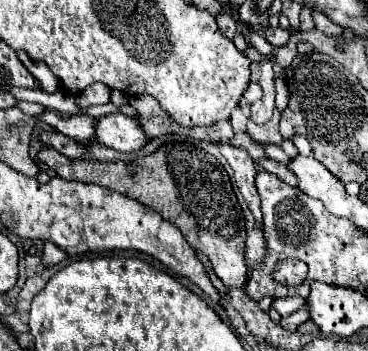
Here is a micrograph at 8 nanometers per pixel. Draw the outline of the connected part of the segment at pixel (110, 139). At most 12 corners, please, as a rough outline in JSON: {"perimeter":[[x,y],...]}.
{"perimeter":[[116,112],[96,120],[94,140],[118,152],[146,144],[136,118]]}

